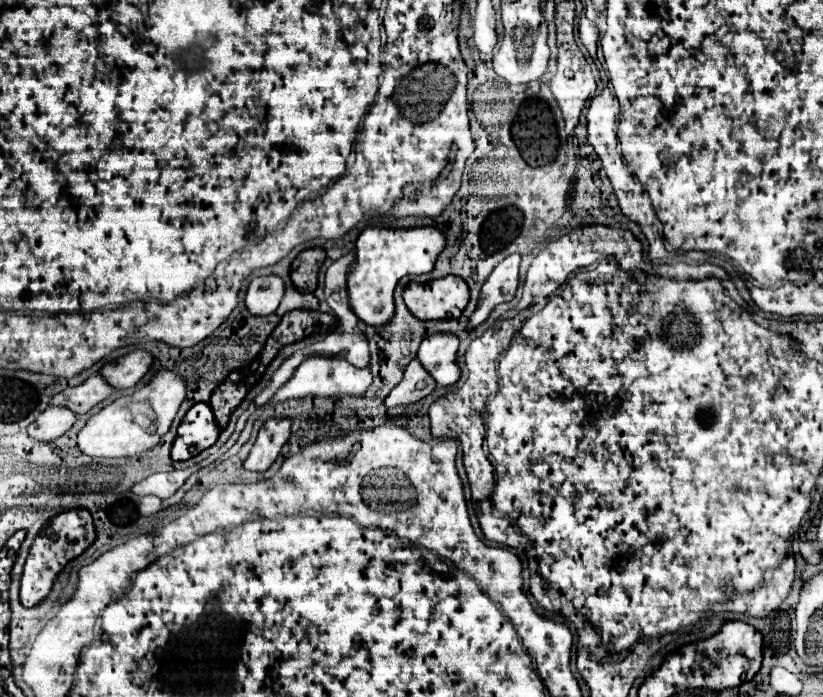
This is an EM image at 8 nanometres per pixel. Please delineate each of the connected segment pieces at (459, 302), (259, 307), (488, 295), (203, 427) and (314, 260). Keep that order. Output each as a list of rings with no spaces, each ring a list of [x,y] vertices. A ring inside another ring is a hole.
[[[444,277],[428,283],[412,281],[404,289],[404,303],[418,319],[448,319],[460,317],[470,299],[464,279]]]
[[[276,275],[254,277],[246,293],[246,307],[254,315],[270,315],[284,297],[284,281]]]
[[[516,253],[506,257],[500,265],[496,265],[488,281],[482,285],[478,309],[472,313],[468,329],[474,329],[480,323],[484,323],[496,305],[514,299],[518,289],[518,267],[520,267],[520,255]]]
[[[196,403],[182,419],[172,445],[172,459],[186,461],[216,443],[220,427],[208,403]]]
[[[316,247],[316,249],[306,249],[302,251],[294,263],[292,263],[292,281],[296,285],[296,289],[300,289],[302,293],[312,293],[318,285],[318,271],[320,265],[326,259],[326,251]]]

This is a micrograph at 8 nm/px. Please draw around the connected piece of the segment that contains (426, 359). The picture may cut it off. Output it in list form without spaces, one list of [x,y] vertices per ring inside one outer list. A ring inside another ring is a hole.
[[[434,333],[420,345],[418,359],[438,385],[454,385],[460,379],[460,367],[456,365],[458,337],[452,333]]]

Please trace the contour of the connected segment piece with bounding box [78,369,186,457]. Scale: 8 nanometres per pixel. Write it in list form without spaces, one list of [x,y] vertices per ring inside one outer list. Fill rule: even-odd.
[[[158,371],[148,385],[132,395],[118,397],[100,413],[92,415],[78,435],[78,447],[90,457],[132,457],[152,449],[168,433],[178,407],[186,399],[184,379],[172,371]]]

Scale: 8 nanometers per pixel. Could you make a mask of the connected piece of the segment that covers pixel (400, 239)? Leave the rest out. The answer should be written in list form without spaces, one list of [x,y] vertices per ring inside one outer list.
[[[366,227],[356,241],[356,263],[348,275],[350,305],[358,319],[366,325],[380,327],[394,315],[394,287],[410,273],[432,271],[436,257],[444,251],[446,237],[436,227],[410,227],[410,229],[388,229],[388,227]]]

